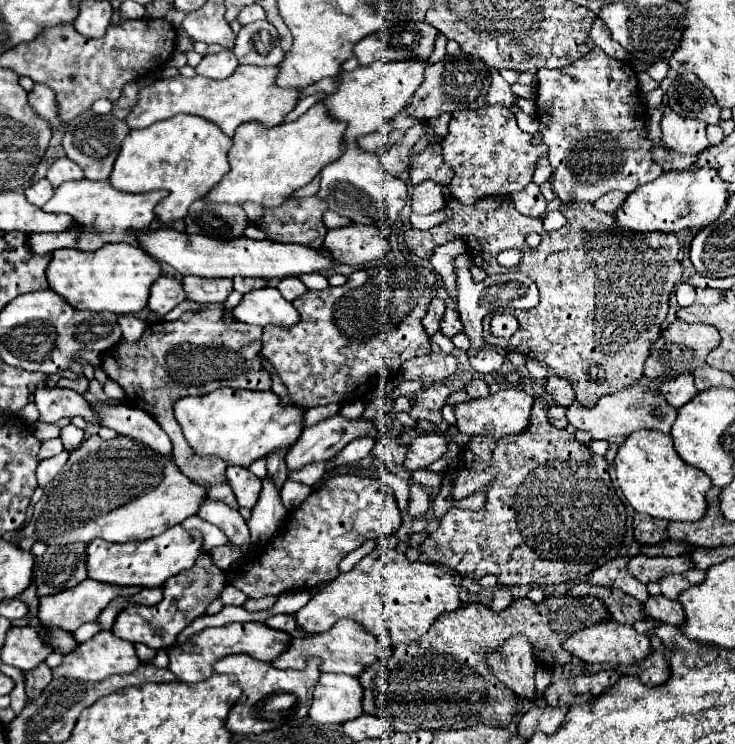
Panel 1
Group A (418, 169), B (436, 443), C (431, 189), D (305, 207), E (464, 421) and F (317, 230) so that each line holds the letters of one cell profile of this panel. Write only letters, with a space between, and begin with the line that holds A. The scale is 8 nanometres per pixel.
A
B
C
D F
E

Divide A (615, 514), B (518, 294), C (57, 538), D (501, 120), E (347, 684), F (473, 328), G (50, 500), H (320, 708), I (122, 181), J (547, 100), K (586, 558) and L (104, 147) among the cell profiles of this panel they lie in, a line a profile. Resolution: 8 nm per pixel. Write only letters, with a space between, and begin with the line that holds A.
A K
B F
C G
D
E H
I
J
L

